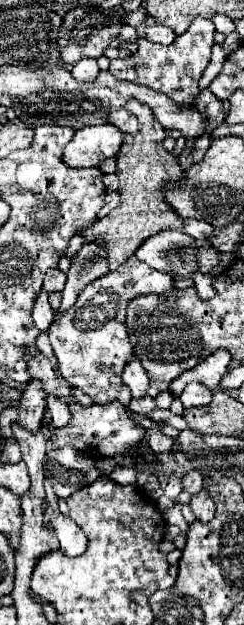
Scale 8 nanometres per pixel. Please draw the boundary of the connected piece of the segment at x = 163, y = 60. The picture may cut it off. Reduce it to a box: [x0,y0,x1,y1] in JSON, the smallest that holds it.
[108,17,216,107]

